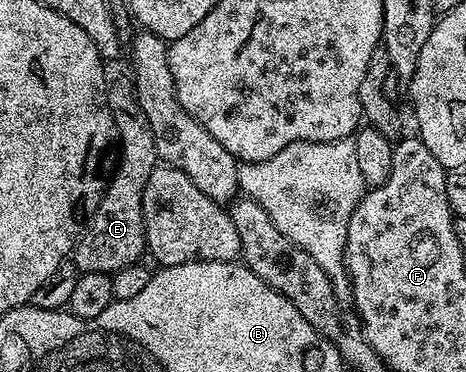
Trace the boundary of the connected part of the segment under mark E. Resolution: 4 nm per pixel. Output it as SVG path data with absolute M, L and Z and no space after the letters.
M124 74L109 83L108 109L112 111L112 127L118 140L120 136L120 165L97 199L91 213L92 221L89 224L87 221L70 257L81 272L111 274L137 263L146 252L142 190L146 190L146 182L158 161L154 150L154 130L150 130L150 121L146 114L142 114L142 106L138 106L136 85L131 75Z

